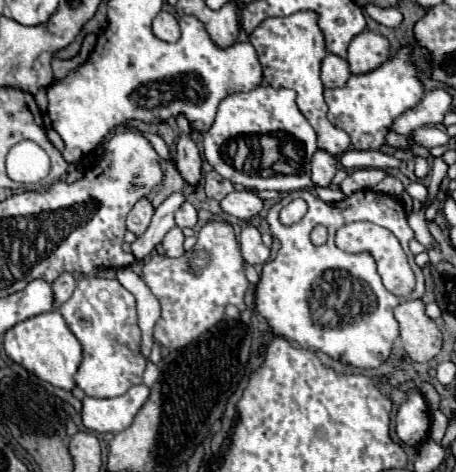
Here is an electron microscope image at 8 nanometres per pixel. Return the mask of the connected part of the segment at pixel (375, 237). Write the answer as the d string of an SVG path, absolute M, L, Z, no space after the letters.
M350 223L338 229L336 233L336 245L338 249L346 251L346 253L370 253L372 257L376 257L376 265L378 265L378 275L382 277L382 283L386 285L386 289L394 295L410 295L414 289L414 273L408 265L408 257L406 253L402 253L402 247L398 245L398 239L388 231L382 229L380 225L374 223Z

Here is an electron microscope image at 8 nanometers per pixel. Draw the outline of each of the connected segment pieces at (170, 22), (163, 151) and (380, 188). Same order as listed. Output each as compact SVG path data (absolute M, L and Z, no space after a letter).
M160 11L156 17L154 17L154 23L152 23L152 29L154 29L154 35L162 41L178 41L180 39L180 27L178 27L178 21L166 13L166 11Z
M144 133L144 137L150 141L150 145L154 147L154 151L162 157L162 159L172 159L170 157L170 149L168 149L168 145L158 137L158 135L152 135L152 133Z
M388 175L384 181L380 181L374 187L374 193L390 193L392 197L398 197L402 191L404 191L404 185L396 177L392 177L392 175Z

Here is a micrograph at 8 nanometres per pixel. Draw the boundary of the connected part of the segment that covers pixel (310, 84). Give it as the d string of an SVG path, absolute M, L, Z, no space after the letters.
M306 11L306 13L294 13L290 17L266 19L252 31L250 43L258 53L260 65L264 69L264 79L272 87L294 89L298 93L296 105L300 113L308 119L308 123L314 127L318 137L318 147L326 149L326 153L330 153L332 157L340 157L348 149L350 137L344 131L336 129L326 117L328 107L322 97L324 85L320 81L320 63L326 55L326 47L324 47L322 31L318 29L316 23L316 13Z

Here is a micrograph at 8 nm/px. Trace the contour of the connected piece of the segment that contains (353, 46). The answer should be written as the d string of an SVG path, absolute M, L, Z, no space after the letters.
M362 31L352 39L346 61L354 75L362 75L378 69L382 63L388 61L388 57L390 57L388 39L372 31Z

